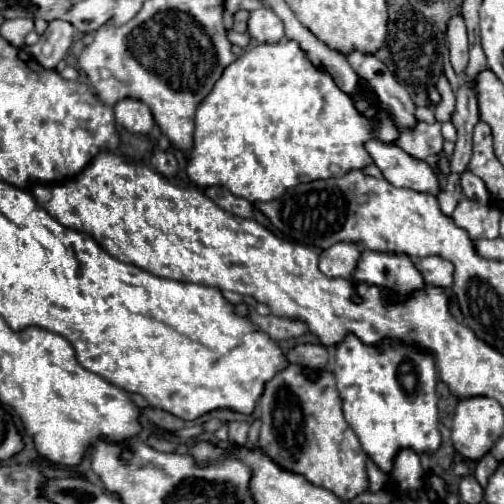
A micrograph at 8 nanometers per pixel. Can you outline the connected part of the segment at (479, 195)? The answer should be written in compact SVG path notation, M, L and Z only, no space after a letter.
M461 172L459 174L459 184L461 184L461 190L467 198L471 198L479 204L489 204L491 202L485 182L481 178L477 178L473 172Z

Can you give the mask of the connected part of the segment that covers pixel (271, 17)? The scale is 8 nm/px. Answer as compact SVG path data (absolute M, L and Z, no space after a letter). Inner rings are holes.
M271 8L253 10L249 16L249 30L251 38L259 42L279 42L285 38L283 22Z

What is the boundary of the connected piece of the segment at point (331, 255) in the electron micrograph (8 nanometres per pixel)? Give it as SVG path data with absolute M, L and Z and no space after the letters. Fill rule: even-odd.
M339 242L323 250L319 256L319 270L331 278L349 278L357 268L361 250L353 242Z

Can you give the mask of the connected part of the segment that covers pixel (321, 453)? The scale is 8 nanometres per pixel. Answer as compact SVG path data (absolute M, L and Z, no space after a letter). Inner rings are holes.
M299 344L287 354L287 358L291 364L267 382L259 400L261 434L257 448L279 468L305 476L311 484L331 490L339 500L353 500L369 488L367 454L343 418L335 378L325 368L327 350L323 346ZM303 366L317 370L319 380L311 382L301 372Z

